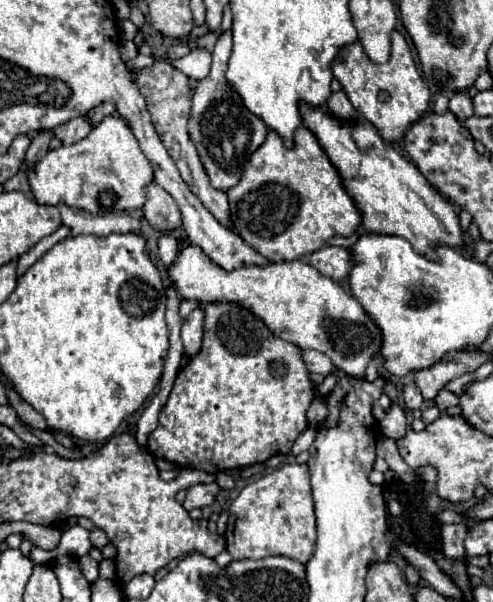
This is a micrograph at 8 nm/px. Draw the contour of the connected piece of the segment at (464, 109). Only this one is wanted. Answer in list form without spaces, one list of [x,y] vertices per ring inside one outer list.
[[[457,92],[457,94],[449,100],[449,110],[457,116],[459,122],[465,122],[469,116],[473,116],[471,96],[469,96],[467,92]]]

